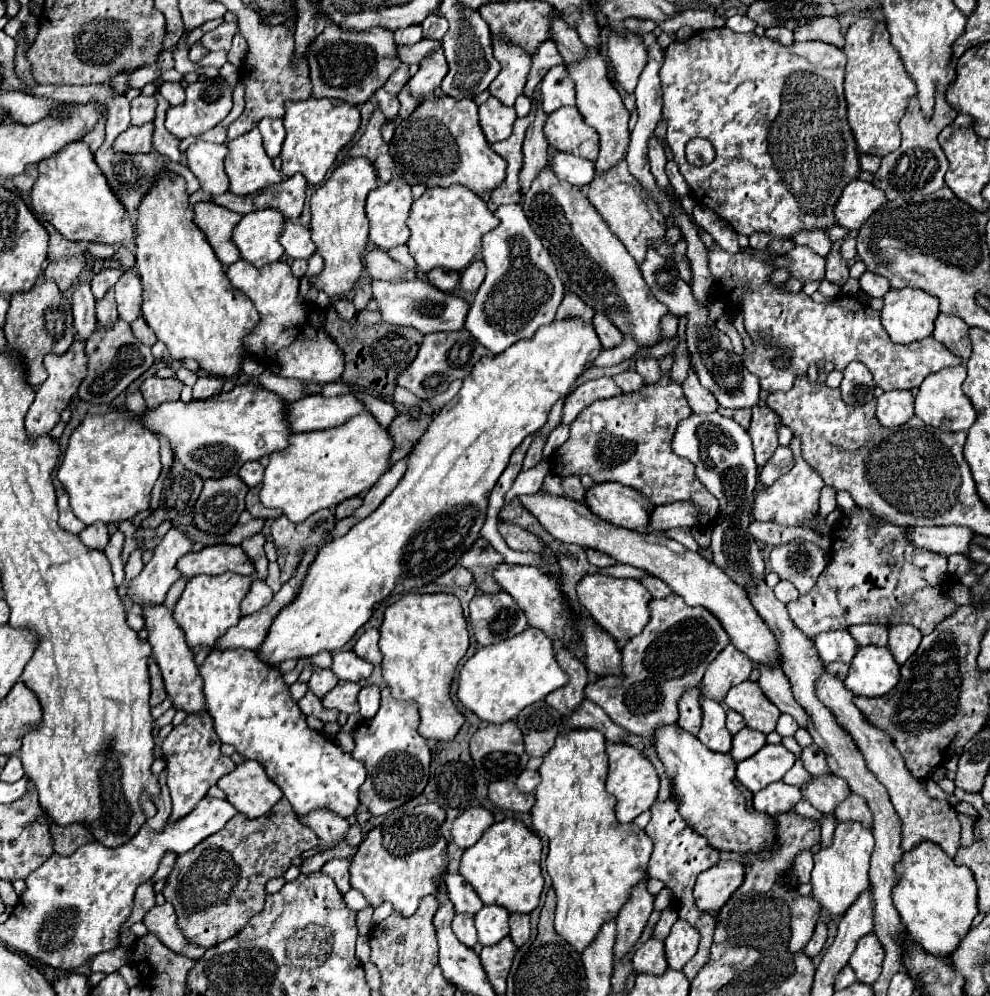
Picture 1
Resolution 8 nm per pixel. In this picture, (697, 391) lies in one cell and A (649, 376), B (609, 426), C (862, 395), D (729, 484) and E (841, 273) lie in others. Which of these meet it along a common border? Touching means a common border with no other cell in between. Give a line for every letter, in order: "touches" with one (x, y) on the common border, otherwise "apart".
A: apart
B: touches (686, 399)
C: apart
D: touches (704, 413)
E: apart

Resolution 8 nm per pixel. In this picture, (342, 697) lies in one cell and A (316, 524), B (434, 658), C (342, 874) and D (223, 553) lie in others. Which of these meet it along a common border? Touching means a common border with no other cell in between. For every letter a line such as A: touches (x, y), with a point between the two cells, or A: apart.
A: apart
B: apart
C: apart
D: apart

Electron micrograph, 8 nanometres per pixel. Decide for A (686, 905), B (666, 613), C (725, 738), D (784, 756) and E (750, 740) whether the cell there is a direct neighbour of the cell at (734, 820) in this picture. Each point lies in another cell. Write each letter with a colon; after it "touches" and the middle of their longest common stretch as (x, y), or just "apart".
A: touches (691, 827)
B: touches (663, 726)
C: touches (708, 747)
D: touches (739, 781)
E: touches (732, 757)

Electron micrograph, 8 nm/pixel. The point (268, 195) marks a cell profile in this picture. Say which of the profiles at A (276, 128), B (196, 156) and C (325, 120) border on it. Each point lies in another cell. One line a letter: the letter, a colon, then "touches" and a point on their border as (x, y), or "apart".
A: apart
B: touches (218, 194)
C: touches (301, 175)

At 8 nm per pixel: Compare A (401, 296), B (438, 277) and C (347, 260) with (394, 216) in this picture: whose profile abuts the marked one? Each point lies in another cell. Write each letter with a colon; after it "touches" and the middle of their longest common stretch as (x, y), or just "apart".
A: apart
B: touches (407, 222)
C: touches (365, 212)

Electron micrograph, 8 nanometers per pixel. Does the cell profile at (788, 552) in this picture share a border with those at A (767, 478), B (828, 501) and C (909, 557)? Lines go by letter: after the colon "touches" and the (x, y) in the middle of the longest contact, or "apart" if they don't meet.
A: apart
B: apart
C: touches (816, 581)

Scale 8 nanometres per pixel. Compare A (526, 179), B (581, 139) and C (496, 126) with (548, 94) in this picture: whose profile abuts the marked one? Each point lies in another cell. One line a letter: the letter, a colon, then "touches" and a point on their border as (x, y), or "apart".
A: touches (541, 104)
B: touches (560, 107)
C: apart

